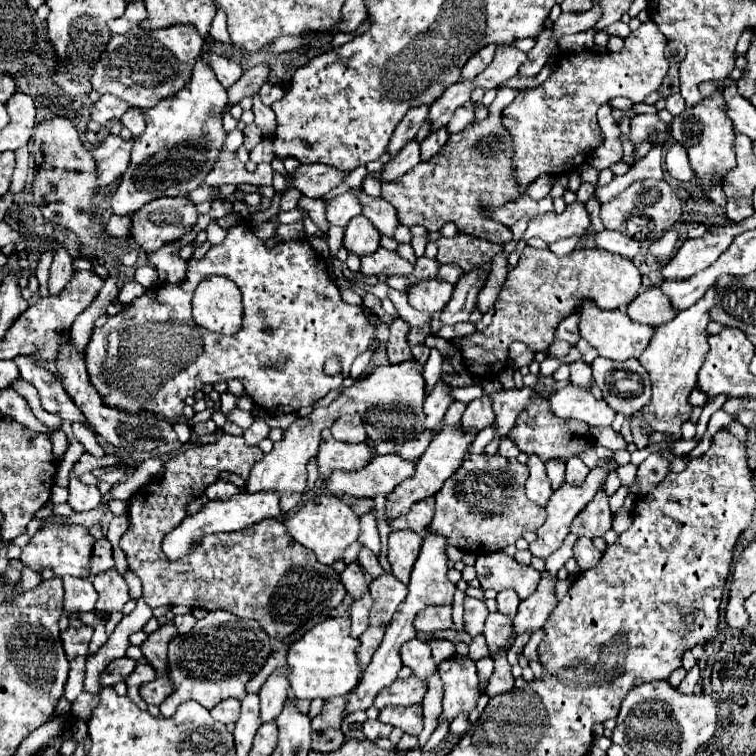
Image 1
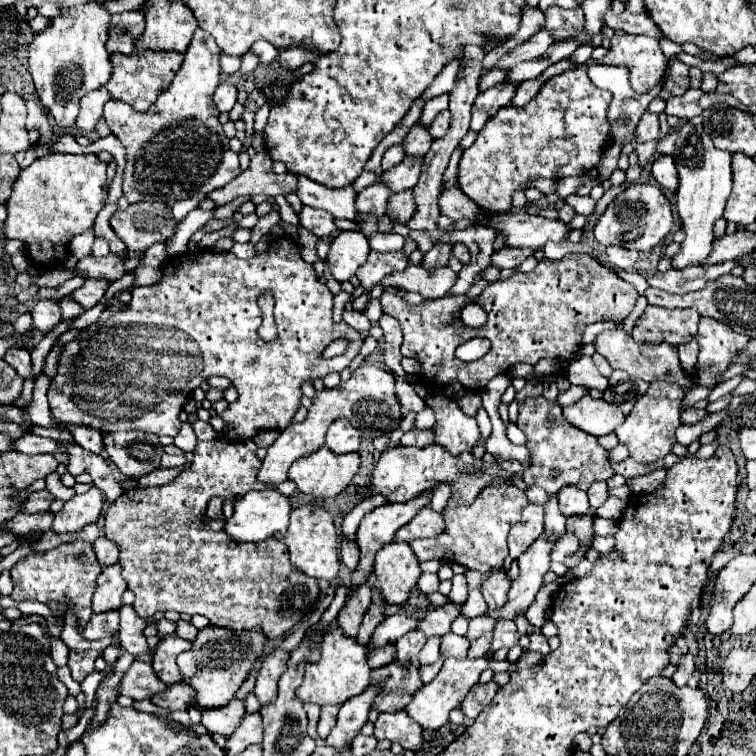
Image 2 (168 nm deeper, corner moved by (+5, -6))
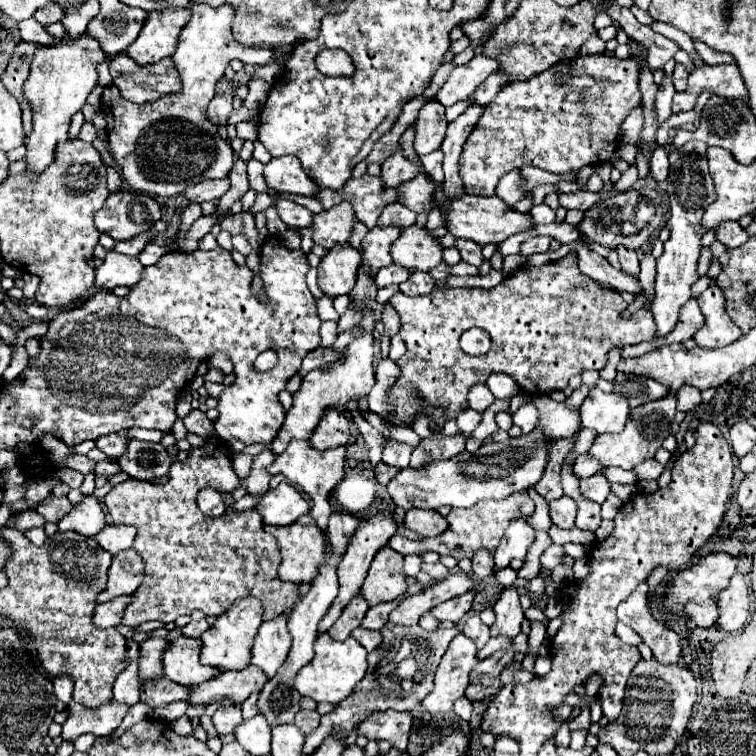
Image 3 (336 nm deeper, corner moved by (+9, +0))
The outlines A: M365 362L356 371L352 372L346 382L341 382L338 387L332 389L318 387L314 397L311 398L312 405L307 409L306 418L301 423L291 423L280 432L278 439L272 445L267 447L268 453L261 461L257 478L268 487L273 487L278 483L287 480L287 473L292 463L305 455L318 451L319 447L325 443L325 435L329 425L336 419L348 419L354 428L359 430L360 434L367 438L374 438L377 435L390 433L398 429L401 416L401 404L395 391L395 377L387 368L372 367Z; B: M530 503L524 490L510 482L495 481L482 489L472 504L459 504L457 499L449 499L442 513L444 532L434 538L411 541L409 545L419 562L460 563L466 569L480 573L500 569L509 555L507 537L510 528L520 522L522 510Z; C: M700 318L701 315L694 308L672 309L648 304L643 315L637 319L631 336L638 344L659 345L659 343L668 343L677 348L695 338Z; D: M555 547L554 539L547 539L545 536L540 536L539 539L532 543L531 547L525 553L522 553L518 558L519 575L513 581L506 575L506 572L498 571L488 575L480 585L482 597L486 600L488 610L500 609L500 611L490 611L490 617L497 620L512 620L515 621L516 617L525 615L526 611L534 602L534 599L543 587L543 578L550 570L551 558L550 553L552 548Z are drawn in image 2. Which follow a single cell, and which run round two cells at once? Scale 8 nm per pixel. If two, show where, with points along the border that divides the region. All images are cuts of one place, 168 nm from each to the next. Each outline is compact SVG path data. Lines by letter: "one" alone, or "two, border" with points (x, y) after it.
A: one
B: one
C: one
D: two, border (511, 580), (506, 594), (506, 601), (500, 608)

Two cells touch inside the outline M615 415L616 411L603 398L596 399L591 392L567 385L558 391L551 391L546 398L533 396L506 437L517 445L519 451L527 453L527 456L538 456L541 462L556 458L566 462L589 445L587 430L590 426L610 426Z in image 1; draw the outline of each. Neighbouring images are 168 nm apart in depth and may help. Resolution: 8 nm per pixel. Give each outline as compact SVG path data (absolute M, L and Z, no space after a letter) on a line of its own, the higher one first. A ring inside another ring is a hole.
M571 385L558 389L558 391L551 391L546 398L550 411L557 415L557 417L561 417L561 419L584 421L584 423L590 426L610 426L616 415L616 411L611 409L603 398L596 399L591 392L575 388Z
M540 395L533 396L533 399L530 399L530 403L521 410L506 437L509 437L517 445L519 451L527 453L527 456L538 456L541 462L556 458L563 459L566 462L589 445L590 439L587 437L589 427L590 425L584 423L584 421L557 417L550 411L547 398Z

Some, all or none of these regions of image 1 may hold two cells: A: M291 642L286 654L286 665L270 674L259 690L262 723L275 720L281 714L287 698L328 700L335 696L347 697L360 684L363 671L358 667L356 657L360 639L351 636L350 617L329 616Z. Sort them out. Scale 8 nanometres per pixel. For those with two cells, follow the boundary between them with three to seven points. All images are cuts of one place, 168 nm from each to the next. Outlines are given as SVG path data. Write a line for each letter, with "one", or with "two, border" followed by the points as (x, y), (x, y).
A: two, border (286, 664), (289, 670), (287, 676), (289, 694), (291, 696)

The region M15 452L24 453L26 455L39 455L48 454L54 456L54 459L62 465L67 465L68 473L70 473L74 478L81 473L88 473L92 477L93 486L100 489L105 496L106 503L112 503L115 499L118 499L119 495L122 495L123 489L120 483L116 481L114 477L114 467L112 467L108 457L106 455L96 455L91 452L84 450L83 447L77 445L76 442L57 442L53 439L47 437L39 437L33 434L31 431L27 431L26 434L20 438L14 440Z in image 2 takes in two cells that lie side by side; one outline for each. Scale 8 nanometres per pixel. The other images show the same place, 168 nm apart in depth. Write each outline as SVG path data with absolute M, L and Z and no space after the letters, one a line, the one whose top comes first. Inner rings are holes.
M31 431L20 438L14 440L15 452L26 455L48 454L54 456L54 459L62 465L69 466L69 454L66 450L60 448L59 442L53 441L47 437L39 437Z
M59 442L60 448L69 454L70 473L74 478L81 473L88 473L92 477L93 486L100 489L105 496L106 503L112 503L122 495L123 489L114 477L112 467L106 455L96 455L84 450L76 442Z

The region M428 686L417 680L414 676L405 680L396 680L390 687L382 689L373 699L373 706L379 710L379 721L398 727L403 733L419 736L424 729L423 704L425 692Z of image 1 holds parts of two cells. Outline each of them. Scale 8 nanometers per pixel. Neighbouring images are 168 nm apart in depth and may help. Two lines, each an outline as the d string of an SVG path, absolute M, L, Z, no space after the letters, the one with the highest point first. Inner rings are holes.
M414 676L396 680L390 687L382 689L373 699L373 706L379 712L388 706L411 706L422 704L428 686Z
M423 704L388 706L379 713L379 721L398 727L403 733L419 736L424 729Z

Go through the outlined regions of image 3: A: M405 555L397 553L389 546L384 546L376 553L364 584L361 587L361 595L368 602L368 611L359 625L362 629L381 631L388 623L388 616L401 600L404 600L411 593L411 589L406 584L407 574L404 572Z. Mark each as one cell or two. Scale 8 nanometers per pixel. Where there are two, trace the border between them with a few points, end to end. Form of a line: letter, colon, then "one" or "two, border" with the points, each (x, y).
A: two, border (399, 601), (387, 600), (369, 606)

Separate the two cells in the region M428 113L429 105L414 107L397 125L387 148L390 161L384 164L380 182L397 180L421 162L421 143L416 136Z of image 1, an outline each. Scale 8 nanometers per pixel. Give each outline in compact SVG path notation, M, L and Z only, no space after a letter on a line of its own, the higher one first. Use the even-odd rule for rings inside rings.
M429 105L414 107L410 109L406 117L401 120L388 143L387 152L390 160L399 154L409 140L416 138L419 128L425 118L428 118Z
M416 138L409 140L399 154L384 164L383 174L380 182L397 180L405 175L415 165L421 162L421 143Z

